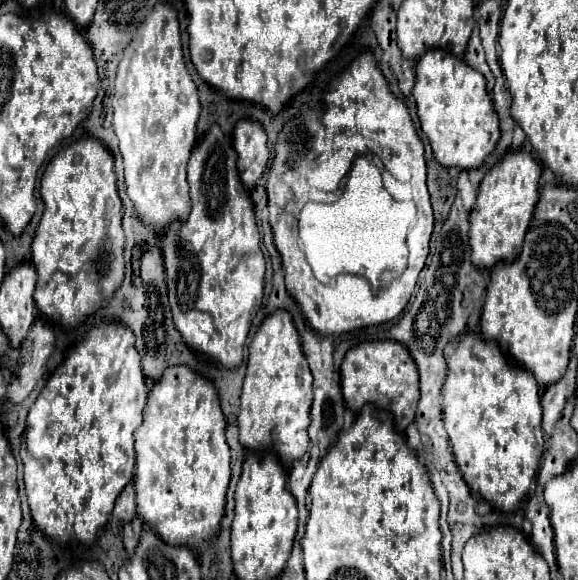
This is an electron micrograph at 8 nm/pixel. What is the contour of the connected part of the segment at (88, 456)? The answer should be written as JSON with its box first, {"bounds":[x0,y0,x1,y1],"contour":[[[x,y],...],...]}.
{"bounds":[19,322,147,544],"contour":[[[119,322],[93,328],[51,374],[39,398],[29,408],[27,430],[19,452],[25,468],[25,490],[33,522],[43,530],[45,538],[59,544],[71,540],[81,544],[95,542],[97,530],[109,522],[117,496],[133,478],[133,436],[143,422],[145,400],[147,386],[135,350],[135,336]]]}

